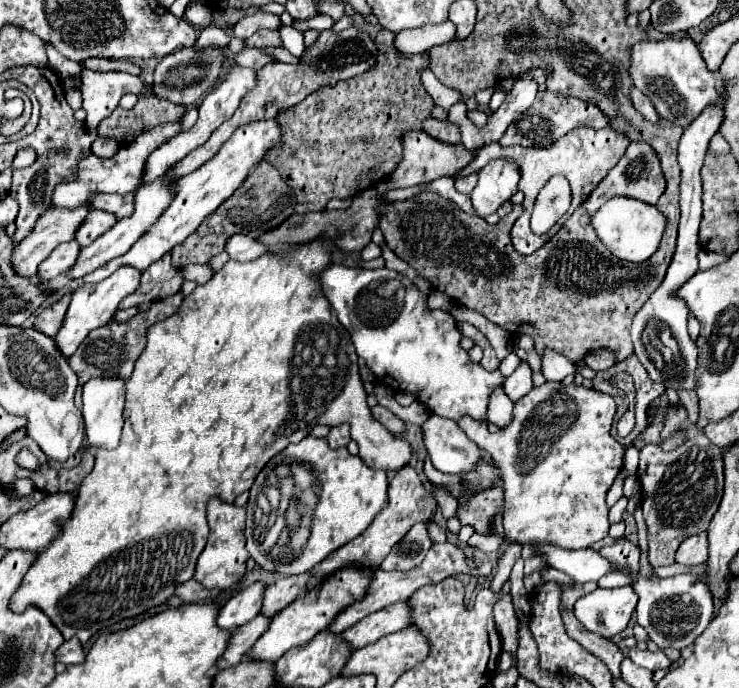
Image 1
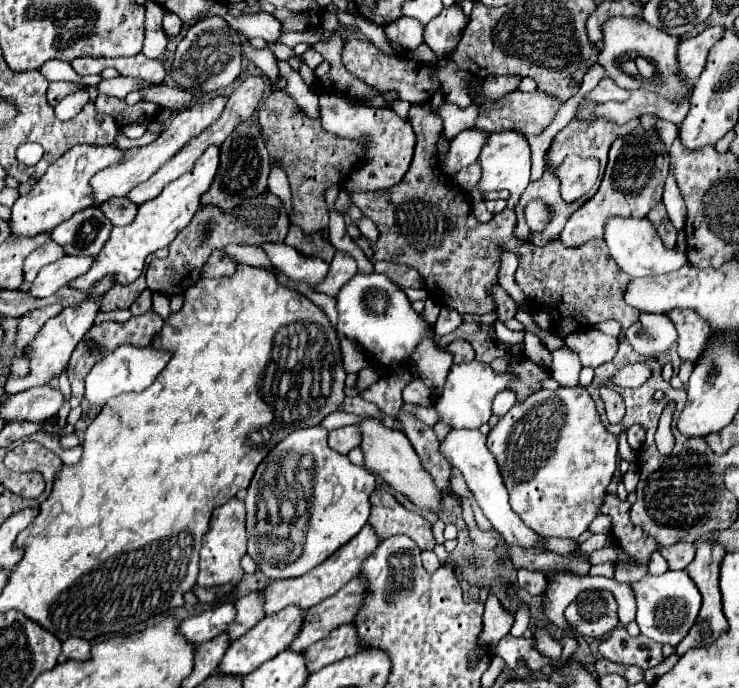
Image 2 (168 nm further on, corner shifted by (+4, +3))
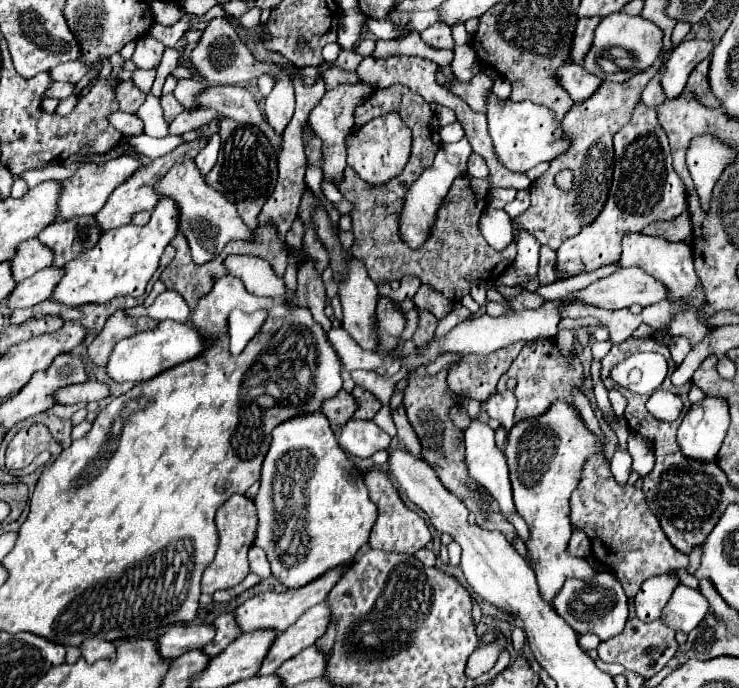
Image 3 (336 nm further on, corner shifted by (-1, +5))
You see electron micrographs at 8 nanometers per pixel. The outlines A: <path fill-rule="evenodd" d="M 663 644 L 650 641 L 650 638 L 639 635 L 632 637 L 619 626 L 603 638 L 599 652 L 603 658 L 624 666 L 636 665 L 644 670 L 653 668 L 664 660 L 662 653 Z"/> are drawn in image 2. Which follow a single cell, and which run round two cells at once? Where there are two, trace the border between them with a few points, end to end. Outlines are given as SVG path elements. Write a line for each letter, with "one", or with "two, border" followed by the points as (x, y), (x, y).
A: one

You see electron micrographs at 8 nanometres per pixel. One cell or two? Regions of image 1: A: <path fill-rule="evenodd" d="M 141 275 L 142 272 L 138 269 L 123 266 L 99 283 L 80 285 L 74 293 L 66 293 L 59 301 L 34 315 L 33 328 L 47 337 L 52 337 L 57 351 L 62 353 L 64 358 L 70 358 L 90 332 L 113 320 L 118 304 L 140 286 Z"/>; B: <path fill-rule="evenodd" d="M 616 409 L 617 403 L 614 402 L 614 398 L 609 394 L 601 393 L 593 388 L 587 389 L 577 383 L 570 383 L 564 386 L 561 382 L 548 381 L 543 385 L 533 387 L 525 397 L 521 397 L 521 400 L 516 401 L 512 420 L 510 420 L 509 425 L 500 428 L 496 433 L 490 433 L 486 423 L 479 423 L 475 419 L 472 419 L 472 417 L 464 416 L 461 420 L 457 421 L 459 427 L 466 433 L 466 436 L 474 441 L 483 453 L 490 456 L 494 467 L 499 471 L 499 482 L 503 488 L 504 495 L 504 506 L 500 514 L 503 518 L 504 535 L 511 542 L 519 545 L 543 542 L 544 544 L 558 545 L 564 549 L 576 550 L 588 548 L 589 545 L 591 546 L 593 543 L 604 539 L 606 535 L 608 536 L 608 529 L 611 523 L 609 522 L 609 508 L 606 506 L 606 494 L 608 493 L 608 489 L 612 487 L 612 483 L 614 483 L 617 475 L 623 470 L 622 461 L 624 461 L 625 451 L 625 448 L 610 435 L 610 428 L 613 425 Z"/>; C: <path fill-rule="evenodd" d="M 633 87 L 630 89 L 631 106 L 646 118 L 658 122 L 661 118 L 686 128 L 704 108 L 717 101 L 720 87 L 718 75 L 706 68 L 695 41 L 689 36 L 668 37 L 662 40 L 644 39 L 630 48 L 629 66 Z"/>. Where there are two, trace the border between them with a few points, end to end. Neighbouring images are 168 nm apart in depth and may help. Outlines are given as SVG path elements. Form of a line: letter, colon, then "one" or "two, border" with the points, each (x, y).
A: two, border (71, 294), (61, 324), (56, 329), (53, 337)
B: one
C: two, border (633, 87), (636, 87), (648, 99), (660, 118)

